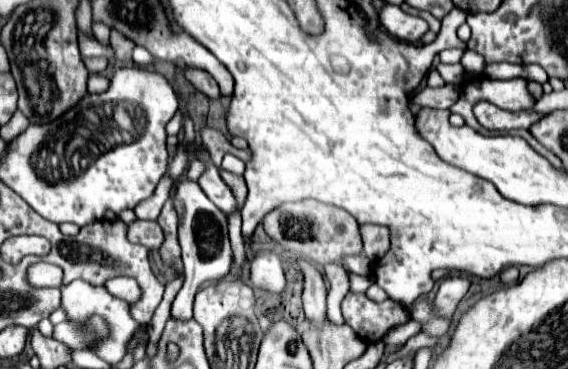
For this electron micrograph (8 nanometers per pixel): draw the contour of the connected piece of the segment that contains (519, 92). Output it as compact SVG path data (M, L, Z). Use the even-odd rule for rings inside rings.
M485 77L485 79L469 81L469 85L463 85L458 100L451 107L451 113L460 114L465 123L471 129L479 131L481 135L493 135L493 133L483 129L473 115L473 105L479 101L489 101L489 103L497 105L499 109L505 109L505 111L531 109L535 103L535 99L527 91L525 79L499 81L499 79Z

